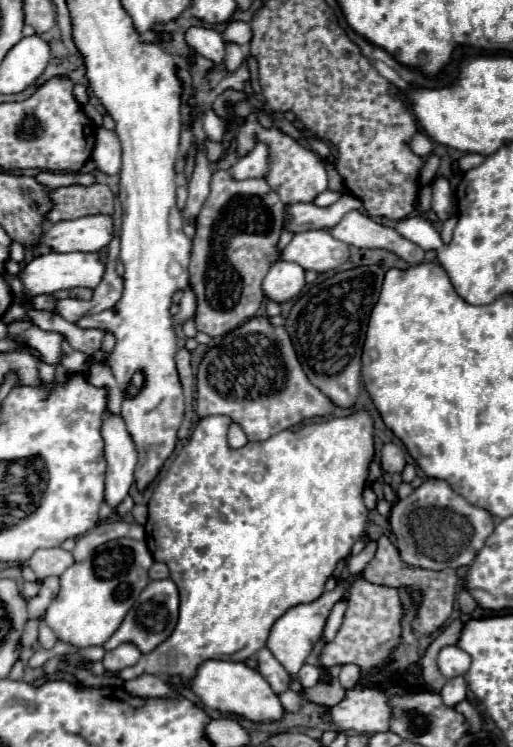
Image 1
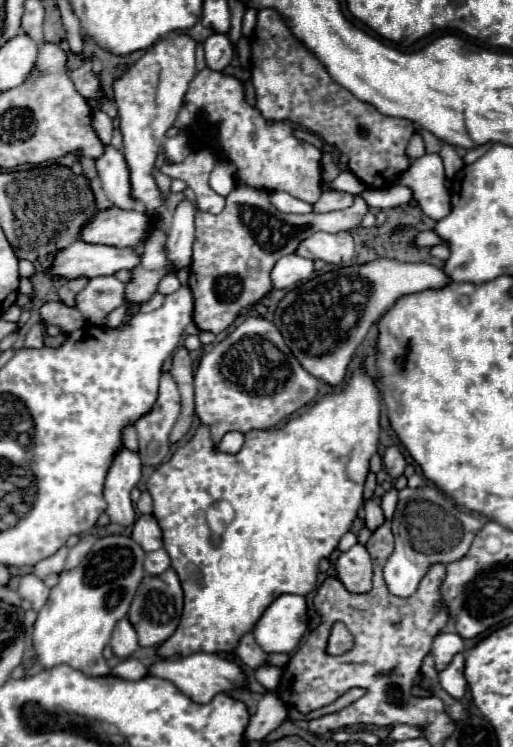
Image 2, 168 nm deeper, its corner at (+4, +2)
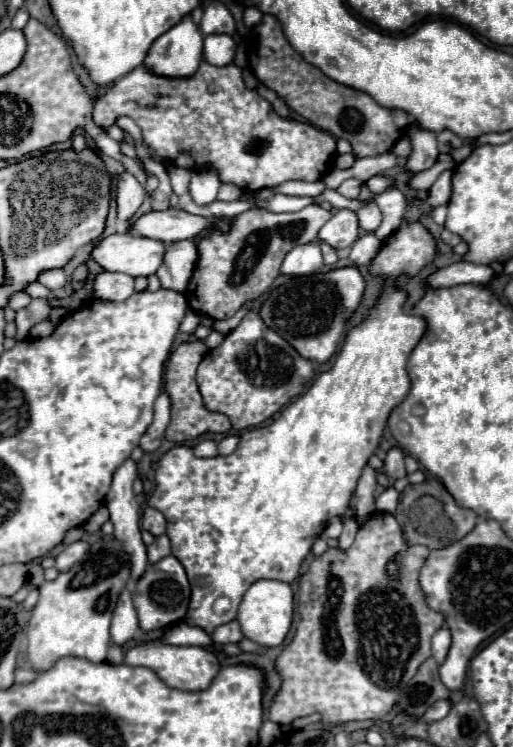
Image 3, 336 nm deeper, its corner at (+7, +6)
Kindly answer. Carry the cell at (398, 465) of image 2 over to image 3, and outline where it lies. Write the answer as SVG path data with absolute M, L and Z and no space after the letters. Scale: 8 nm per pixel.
M391 448L387 452L387 458L385 458L385 474L389 478L393 478L393 480L407 476L405 464L403 464L403 452L399 448Z

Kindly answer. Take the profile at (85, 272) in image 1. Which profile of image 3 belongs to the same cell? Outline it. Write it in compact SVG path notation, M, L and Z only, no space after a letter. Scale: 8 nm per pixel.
M113 234L99 240L93 260L107 272L123 272L129 276L151 276L163 264L167 244L143 236Z

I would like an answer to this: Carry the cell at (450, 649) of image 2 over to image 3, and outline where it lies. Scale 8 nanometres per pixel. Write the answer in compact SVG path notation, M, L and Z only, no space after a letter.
M441 628L435 632L435 636L431 638L431 646L433 646L433 658L443 664L447 652L449 652L449 646L451 646L451 632L449 628Z

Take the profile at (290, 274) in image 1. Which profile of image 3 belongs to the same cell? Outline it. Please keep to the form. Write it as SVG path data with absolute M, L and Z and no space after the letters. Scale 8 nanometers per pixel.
M309 242L303 246L295 246L283 260L281 272L289 276L309 276L323 268L323 256L319 242Z

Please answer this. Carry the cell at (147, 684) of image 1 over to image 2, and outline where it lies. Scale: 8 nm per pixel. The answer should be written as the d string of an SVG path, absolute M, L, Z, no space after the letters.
M126 658L126 660L122 660L120 664L116 664L112 668L112 674L118 676L118 678L126 678L130 682L136 682L138 678L144 678L148 674L148 668L140 660Z

